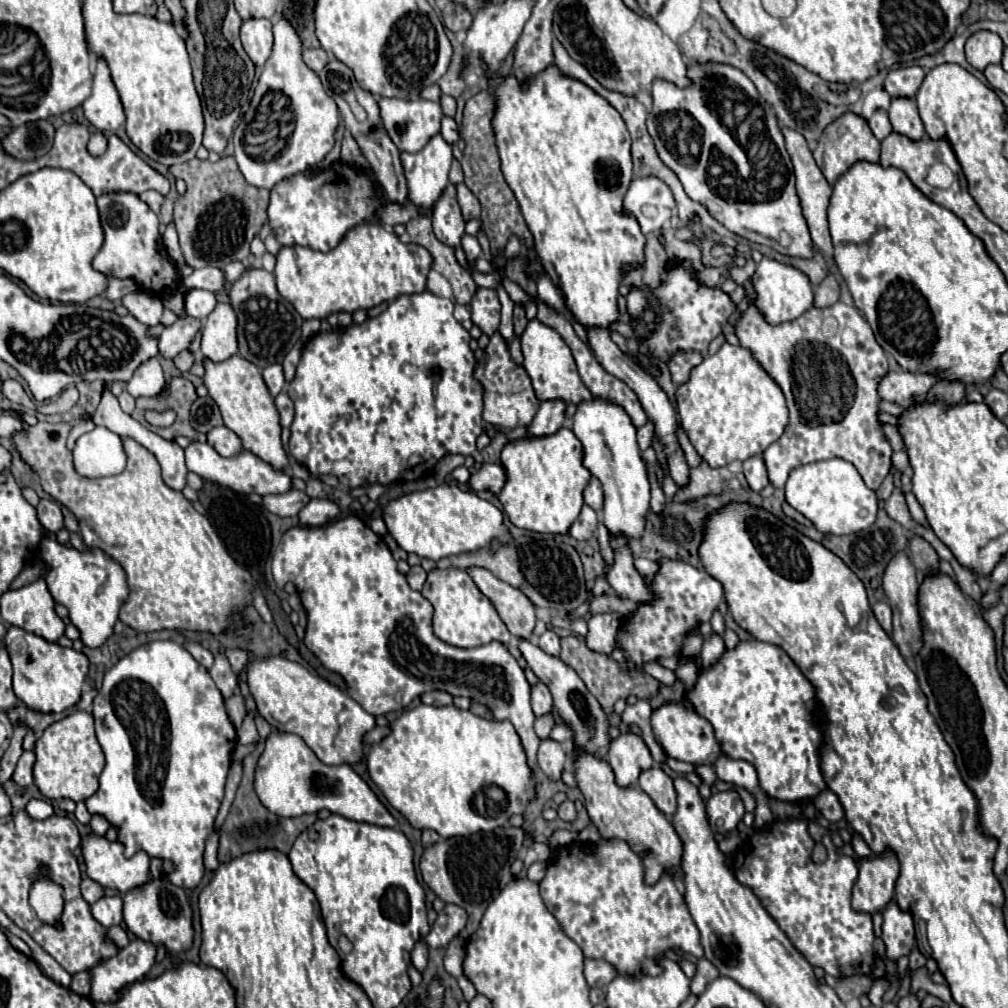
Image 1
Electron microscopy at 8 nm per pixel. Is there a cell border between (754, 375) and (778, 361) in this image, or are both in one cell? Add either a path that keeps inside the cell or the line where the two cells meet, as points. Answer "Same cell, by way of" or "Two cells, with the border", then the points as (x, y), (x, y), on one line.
Two cells, with the border (740, 345), (751, 351), (755, 360), (761, 365), (761, 368), (775, 380), (777, 386), (783, 391), (788, 408), (788, 419)

